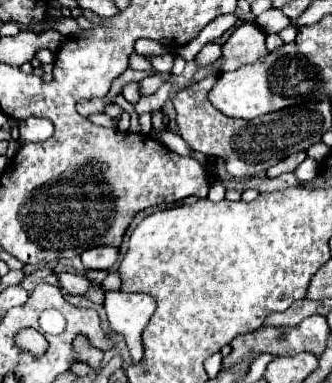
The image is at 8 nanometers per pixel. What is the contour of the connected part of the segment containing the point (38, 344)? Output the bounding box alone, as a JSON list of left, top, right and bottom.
[16,328,46,356]

